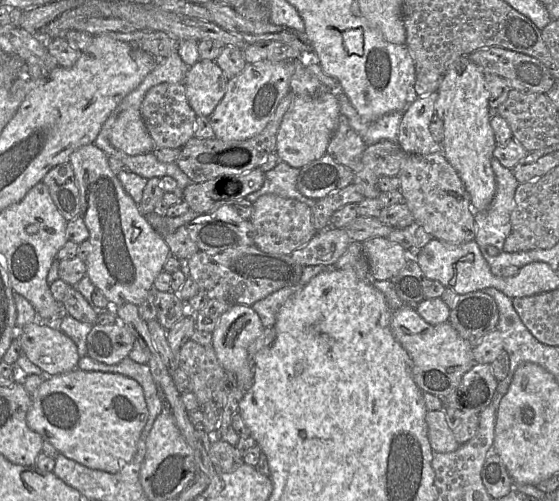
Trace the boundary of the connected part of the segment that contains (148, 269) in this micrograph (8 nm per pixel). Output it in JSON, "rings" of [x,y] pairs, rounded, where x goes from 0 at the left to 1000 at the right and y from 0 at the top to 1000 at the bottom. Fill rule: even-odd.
{"rings":[[[166,285],[134,299],[123,321],[129,329],[136,367],[143,385],[145,427],[157,459],[163,501],[154,519],[154,545],[170,573],[188,593],[211,611],[220,605],[252,609],[267,581],[275,573],[275,561],[293,537],[293,527],[306,509],[293,475],[265,445],[249,409],[224,381],[208,347],[193,325],[193,311]]]}

